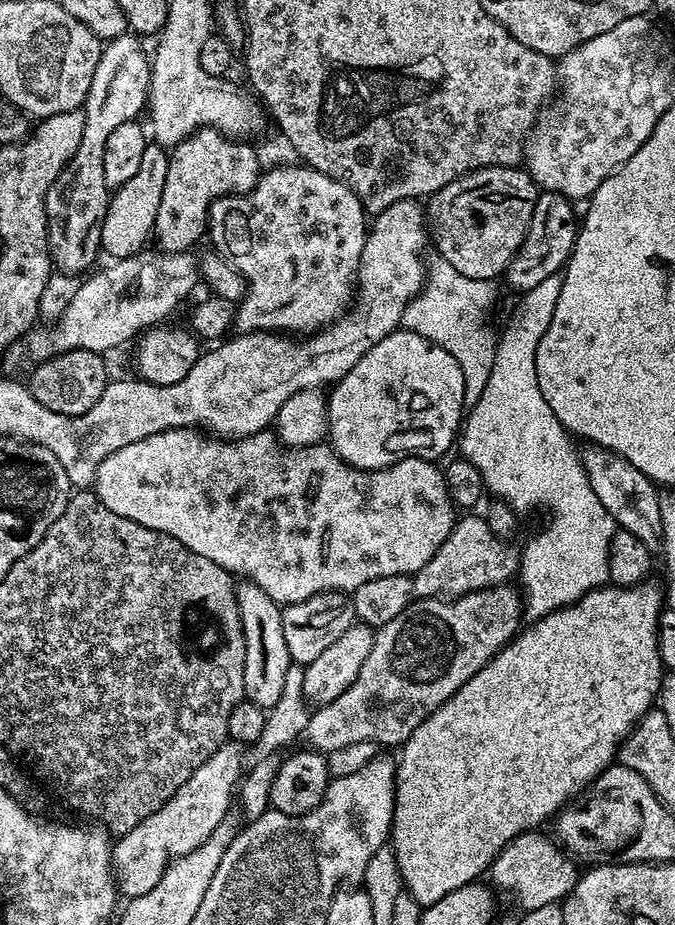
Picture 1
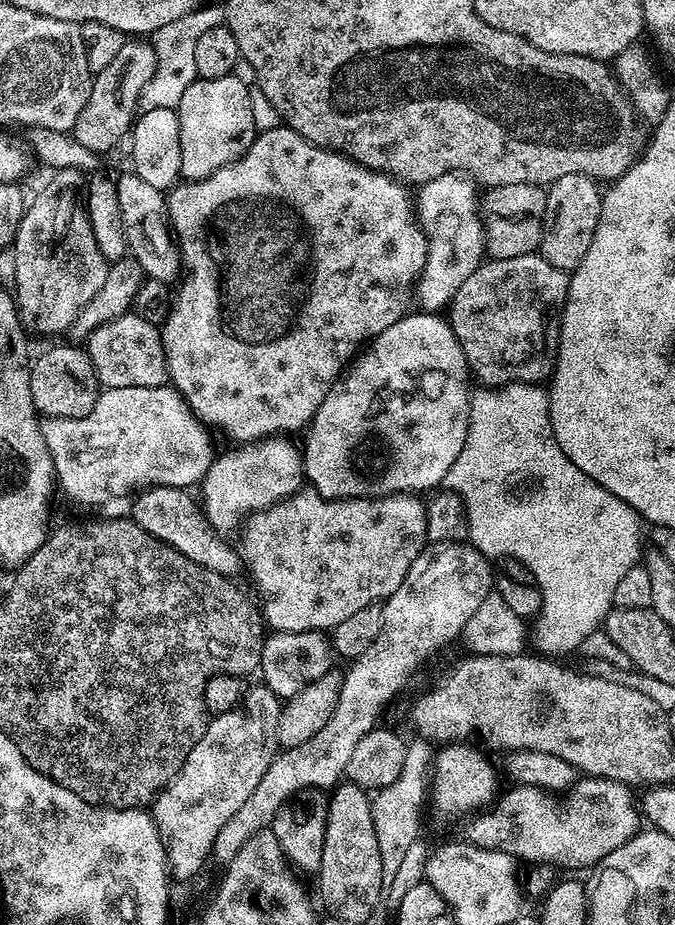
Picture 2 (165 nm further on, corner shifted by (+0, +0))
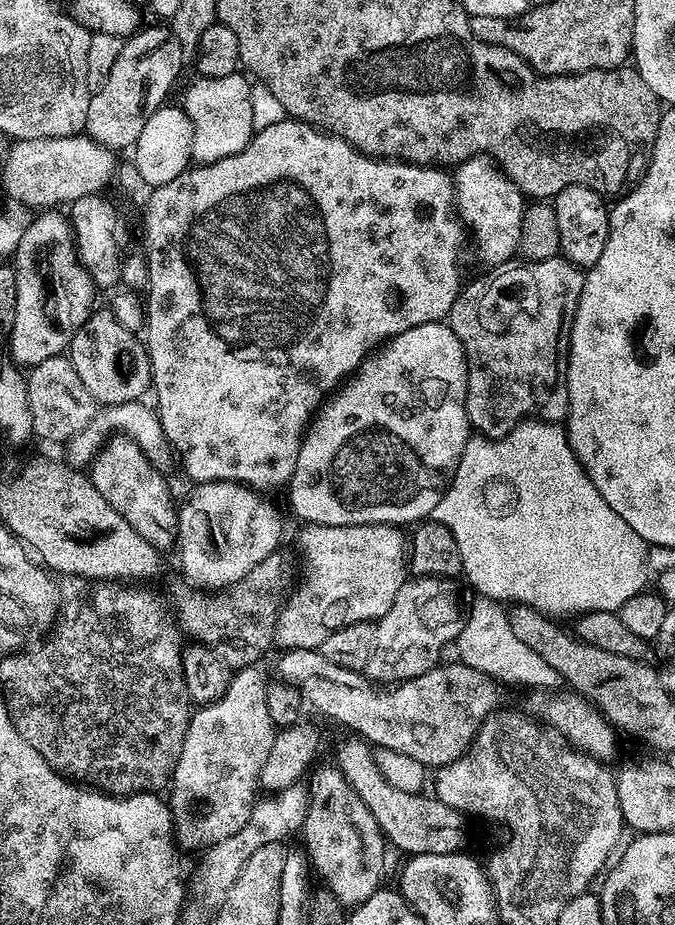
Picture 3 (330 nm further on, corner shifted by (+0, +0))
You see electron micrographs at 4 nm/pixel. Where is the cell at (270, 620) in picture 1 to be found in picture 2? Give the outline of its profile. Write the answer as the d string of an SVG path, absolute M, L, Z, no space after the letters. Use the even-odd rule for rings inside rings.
M149 487L137 495L140 497L130 512L131 519L135 520L138 526L142 526L142 530L154 534L154 538L165 540L167 544L186 554L186 558L198 562L206 570L214 570L218 575L227 578L235 578L234 576L242 572L242 557L239 551L233 545L231 548L222 537L216 536L217 529L210 526L197 501L195 504L188 495L183 488Z

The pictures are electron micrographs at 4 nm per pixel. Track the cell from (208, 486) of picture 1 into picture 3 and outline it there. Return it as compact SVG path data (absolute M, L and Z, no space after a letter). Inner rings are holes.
M319 524L303 530L308 584L301 583L278 614L274 640L284 650L319 650L322 642L334 630L342 630L342 626L379 622L386 610L394 606L394 598L406 579L406 536L395 524L336 527Z

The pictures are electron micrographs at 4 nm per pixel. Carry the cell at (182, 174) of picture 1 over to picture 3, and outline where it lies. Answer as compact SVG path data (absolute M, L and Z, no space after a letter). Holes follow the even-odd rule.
M239 71L226 78L200 76L184 92L182 107L194 126L192 158L197 165L213 164L222 158L238 154L252 141L254 135L253 85Z

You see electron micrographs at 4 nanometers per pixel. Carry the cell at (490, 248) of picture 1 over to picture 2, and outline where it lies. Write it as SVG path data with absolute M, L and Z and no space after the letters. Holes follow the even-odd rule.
M539 184L498 186L483 193L478 204L478 220L483 229L484 251L491 259L531 256L539 249L546 210L544 194L545 189Z

